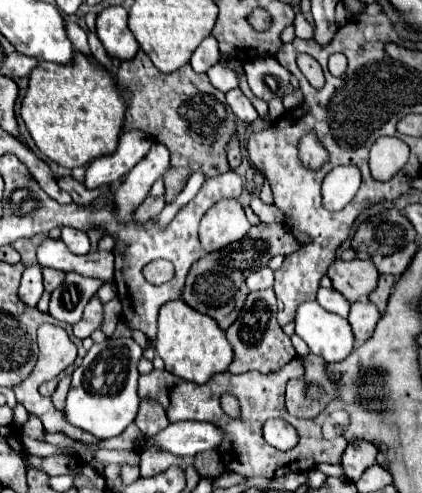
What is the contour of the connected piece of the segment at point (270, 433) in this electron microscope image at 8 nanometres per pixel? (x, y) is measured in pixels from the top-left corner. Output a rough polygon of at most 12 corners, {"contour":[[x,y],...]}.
{"contour":[[268,420],[265,440],[278,450],[298,442],[295,428],[284,420]]}

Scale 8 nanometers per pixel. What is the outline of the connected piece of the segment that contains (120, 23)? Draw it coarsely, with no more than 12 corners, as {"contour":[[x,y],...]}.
{"contour":[[123,6],[97,16],[97,36],[111,58],[129,60],[139,44]]}

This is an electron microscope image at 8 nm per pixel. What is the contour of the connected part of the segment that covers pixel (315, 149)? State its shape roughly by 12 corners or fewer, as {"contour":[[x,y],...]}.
{"contour":[[315,132],[299,140],[299,158],[305,168],[319,170],[329,160]]}

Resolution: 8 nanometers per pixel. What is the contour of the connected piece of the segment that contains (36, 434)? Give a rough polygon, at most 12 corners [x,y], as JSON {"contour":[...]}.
{"contour":[[29,418],[21,428],[23,436],[45,440],[45,428],[39,418]]}

